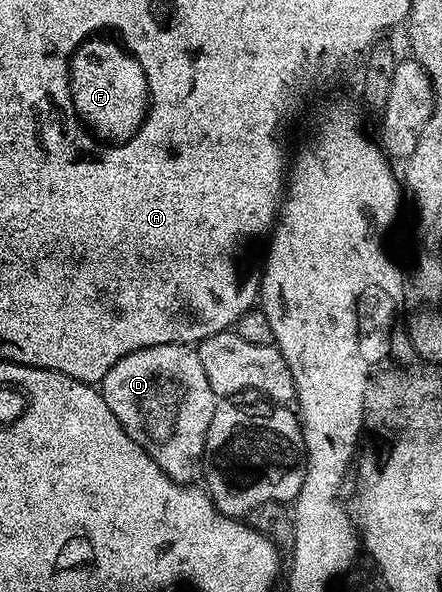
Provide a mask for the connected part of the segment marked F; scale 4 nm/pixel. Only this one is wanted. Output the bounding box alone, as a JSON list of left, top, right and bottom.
[70,37,148,144]

